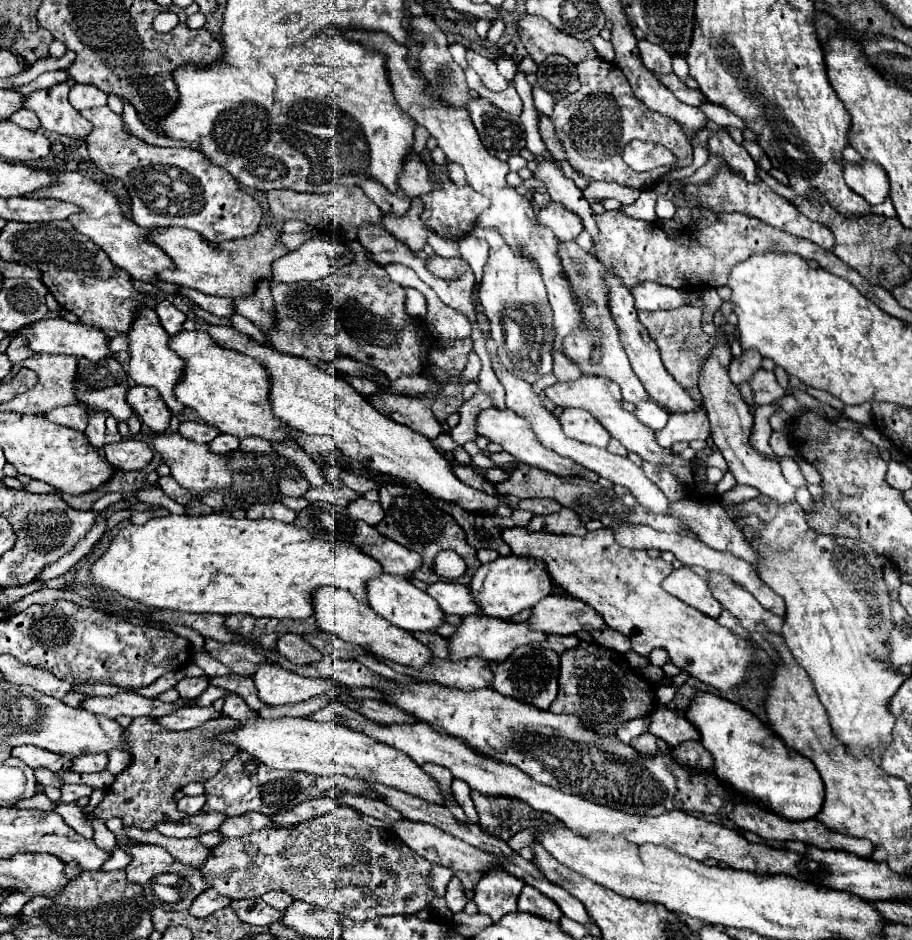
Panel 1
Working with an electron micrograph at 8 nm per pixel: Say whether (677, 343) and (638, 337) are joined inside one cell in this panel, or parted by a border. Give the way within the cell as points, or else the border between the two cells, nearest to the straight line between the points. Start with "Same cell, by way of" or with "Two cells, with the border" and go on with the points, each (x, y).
Two cells, with the border (637, 311), (640, 322), (646, 327), (649, 335), (658, 342), (660, 356), (666, 370), (685, 389)

